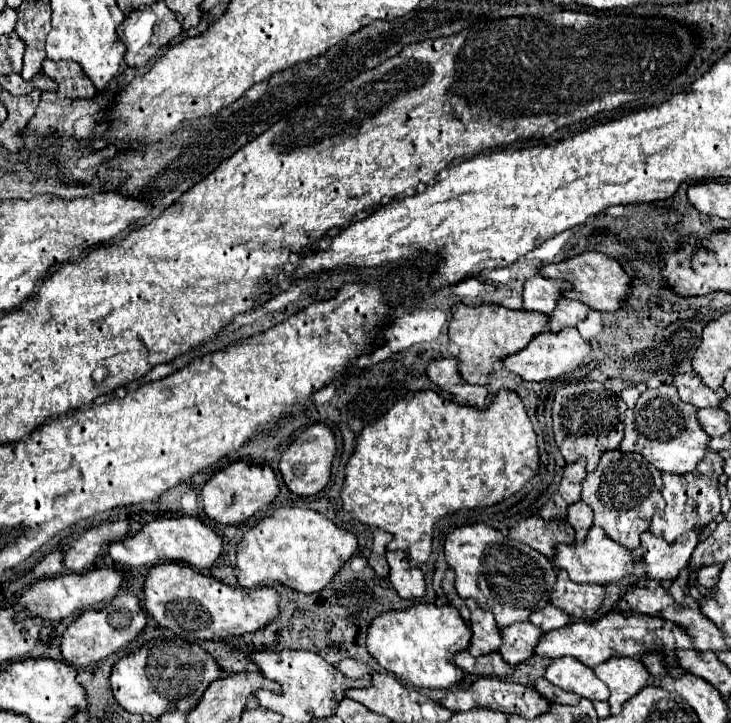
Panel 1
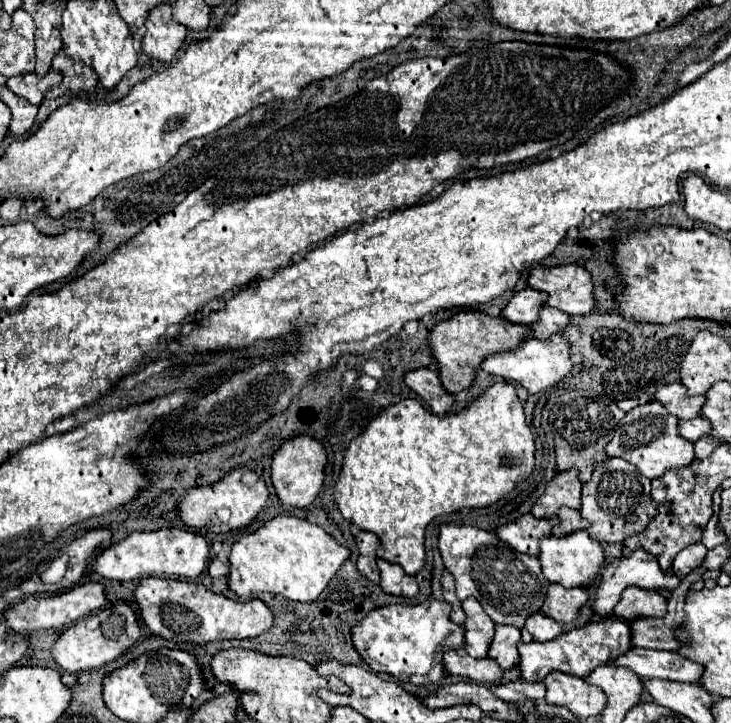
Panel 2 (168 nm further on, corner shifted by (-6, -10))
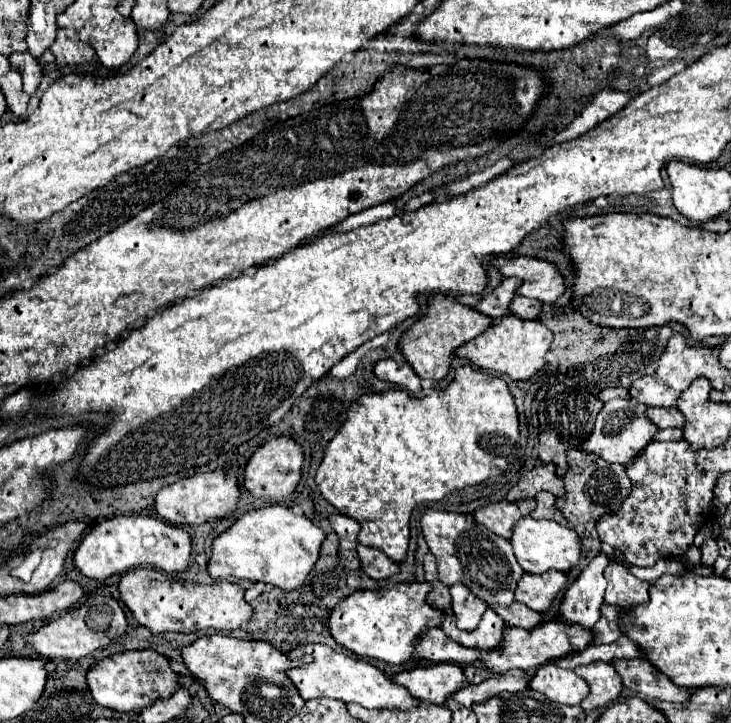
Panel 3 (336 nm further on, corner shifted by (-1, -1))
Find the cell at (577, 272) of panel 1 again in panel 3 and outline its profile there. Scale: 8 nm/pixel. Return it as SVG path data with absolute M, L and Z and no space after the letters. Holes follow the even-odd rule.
M500 257L494 265L504 277L520 277L524 281L520 293L542 303L554 303L566 291L564 275L550 261L538 257Z

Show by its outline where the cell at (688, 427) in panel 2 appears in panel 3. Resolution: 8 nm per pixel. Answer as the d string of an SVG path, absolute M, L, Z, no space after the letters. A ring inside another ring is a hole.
M650 407L648 417L660 427L660 429L670 429L670 427L684 427L684 415L676 407Z

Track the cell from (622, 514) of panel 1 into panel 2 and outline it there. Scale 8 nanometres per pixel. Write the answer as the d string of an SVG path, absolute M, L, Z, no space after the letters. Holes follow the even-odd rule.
M607 458L607 462L597 462L593 466L593 476L589 482L581 488L581 508L579 514L589 522L589 536L597 542L623 542L629 534L645 530L645 526L651 522L653 516L657 516L657 508L651 504L651 480L637 472L637 468L629 462L623 462L621 458Z

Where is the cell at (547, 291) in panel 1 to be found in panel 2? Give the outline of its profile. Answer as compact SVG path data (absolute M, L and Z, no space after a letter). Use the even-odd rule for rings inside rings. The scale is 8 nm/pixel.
M525 288L513 294L513 298L507 302L507 306L501 310L501 316L507 322L513 324L533 324L537 322L537 314L539 308L545 304L547 294L543 294L541 290L533 290L533 288Z

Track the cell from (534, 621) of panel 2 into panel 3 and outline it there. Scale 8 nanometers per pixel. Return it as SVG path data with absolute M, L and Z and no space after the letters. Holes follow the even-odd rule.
M518 601L514 605L510 605L510 609L494 609L494 611L506 621L506 625L514 625L514 627L522 627L522 629L532 629L532 627L542 623L542 615L540 613L528 609L526 605L518 603Z

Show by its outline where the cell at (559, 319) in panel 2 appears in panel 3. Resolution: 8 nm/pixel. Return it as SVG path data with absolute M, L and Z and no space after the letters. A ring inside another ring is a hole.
M516 295L516 297L512 299L510 311L512 311L518 319L532 321L532 319L540 317L542 303L540 303L540 301L534 301L534 299L528 299L528 297L522 297L522 295Z

